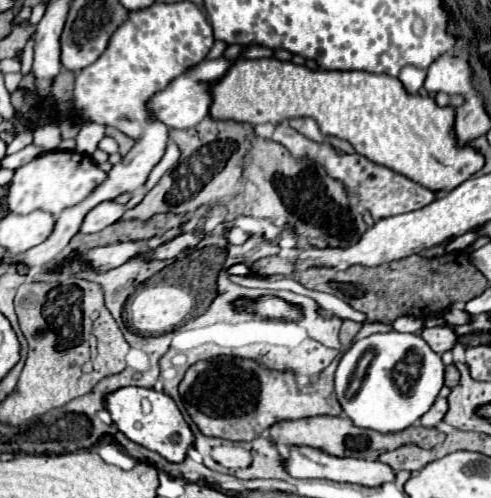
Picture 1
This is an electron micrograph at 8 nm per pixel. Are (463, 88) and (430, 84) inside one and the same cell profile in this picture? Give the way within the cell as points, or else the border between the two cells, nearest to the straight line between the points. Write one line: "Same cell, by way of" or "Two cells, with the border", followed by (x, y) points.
Same cell, by way of (447, 84)

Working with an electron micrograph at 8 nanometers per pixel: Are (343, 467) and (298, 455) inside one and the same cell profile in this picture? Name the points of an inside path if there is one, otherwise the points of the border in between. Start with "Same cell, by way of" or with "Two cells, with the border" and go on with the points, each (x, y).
Same cell, by way of (331, 470), (308, 465)

